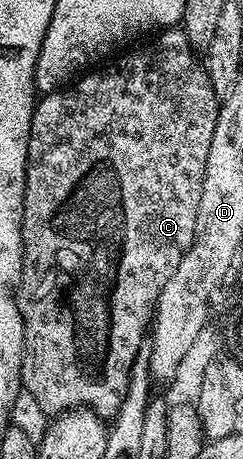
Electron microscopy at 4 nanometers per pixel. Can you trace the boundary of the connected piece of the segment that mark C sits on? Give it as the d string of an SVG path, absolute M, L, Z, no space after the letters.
M166 28L154 38L157 39L150 46L119 59L106 70L94 69L82 73L72 84L44 95L33 107L21 221L21 281L16 296L25 329L21 384L27 392L31 392L31 396L35 396L39 408L43 408L43 412L50 416L63 414L67 410L88 408L103 420L117 417L123 398L127 396L129 369L135 364L138 352L146 345L159 292L163 292L163 284L167 284L175 268L179 268L179 260L183 260L195 236L201 181L207 168L207 152L211 152L211 136L215 136L219 99L215 88L211 88L211 80L202 59L195 53L181 28Z

